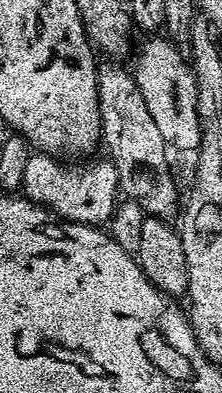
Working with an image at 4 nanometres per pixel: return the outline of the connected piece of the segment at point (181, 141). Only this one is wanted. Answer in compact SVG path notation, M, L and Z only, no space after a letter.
M160 35L149 36L149 41L141 43L140 50L136 53L134 76L165 146L173 150L195 151L200 145L196 76L192 73L192 66L186 60L185 54L167 36L158 36Z

